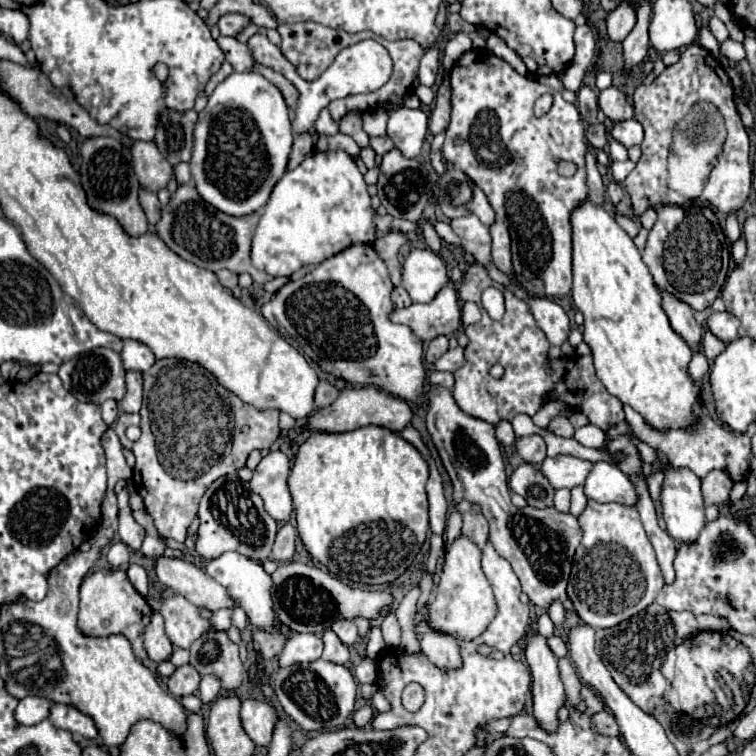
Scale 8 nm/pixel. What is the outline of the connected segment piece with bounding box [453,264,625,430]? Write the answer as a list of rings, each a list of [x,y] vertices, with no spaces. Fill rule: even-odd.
[[[473,264],[465,272],[465,282],[459,284],[459,298],[463,302],[467,300],[475,302],[481,310],[481,320],[465,328],[465,334],[469,336],[469,346],[465,348],[467,362],[453,374],[455,376],[453,398],[465,414],[497,426],[501,420],[511,422],[513,416],[521,412],[533,416],[541,408],[541,402],[545,402],[545,398],[549,400],[559,398],[571,408],[581,410],[591,424],[603,430],[607,430],[611,424],[625,420],[623,404],[619,402],[619,398],[611,396],[605,390],[605,386],[597,380],[592,355],[561,358],[549,362],[549,342],[543,330],[535,326],[533,314],[527,310],[527,304],[515,298],[513,292],[507,290],[503,284],[491,280],[491,276],[487,274],[487,270],[483,270],[483,266]],[[487,286],[495,286],[505,294],[505,316],[499,322],[491,320],[487,310],[481,306],[481,292]],[[495,364],[501,364],[505,368],[505,374],[501,378],[493,378],[489,374],[491,366]],[[548,365],[552,368],[553,374],[547,374]]]

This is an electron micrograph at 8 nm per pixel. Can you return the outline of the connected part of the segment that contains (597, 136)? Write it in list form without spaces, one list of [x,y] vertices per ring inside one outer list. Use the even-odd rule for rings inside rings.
[[[597,124],[597,126],[587,126],[587,140],[591,144],[591,148],[595,150],[603,150],[609,142],[609,136],[607,136],[607,130],[603,124]]]

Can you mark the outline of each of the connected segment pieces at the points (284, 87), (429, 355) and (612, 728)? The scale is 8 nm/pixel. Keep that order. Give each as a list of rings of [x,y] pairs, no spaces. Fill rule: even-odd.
[[[263,64],[255,66],[255,70],[257,70],[257,72],[261,72],[269,82],[273,82],[273,84],[283,92],[287,106],[295,110],[295,106],[297,106],[297,98],[299,98],[297,88],[295,88],[291,82],[287,82],[287,78],[283,78],[283,74],[279,74],[279,72],[275,72],[275,70],[271,70],[271,68],[267,68],[267,66],[263,66]]]
[[[439,336],[439,338],[431,340],[431,342],[427,344],[427,350],[425,350],[427,362],[433,364],[435,360],[439,360],[439,358],[447,352],[447,348],[449,348],[449,338],[447,338],[447,336]]]
[[[603,710],[603,712],[595,714],[595,718],[593,718],[591,722],[593,722],[593,728],[595,728],[599,734],[605,734],[605,736],[619,736],[617,720],[615,720],[615,716],[613,716],[609,710]]]

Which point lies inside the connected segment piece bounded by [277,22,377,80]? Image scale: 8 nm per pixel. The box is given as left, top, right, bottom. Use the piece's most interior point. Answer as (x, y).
(310, 47)

